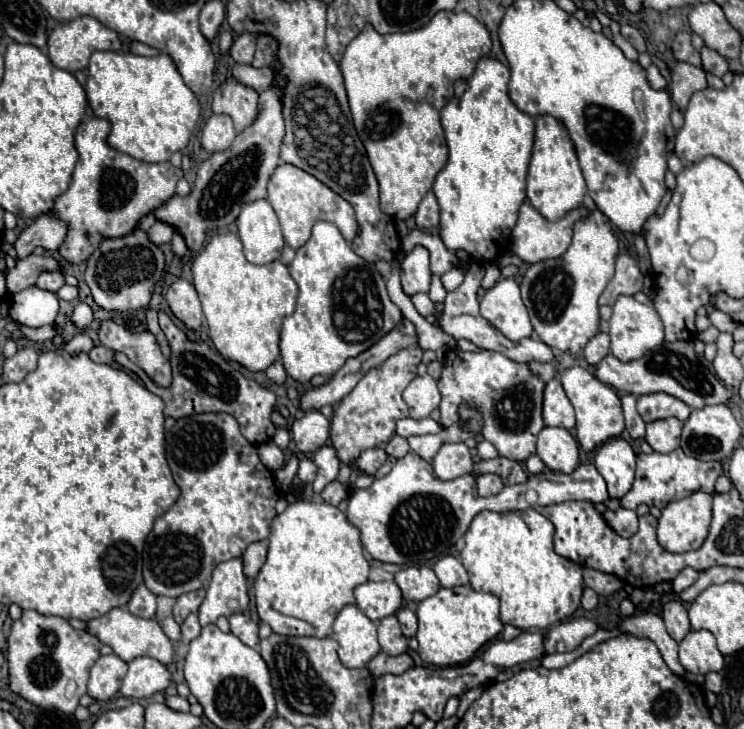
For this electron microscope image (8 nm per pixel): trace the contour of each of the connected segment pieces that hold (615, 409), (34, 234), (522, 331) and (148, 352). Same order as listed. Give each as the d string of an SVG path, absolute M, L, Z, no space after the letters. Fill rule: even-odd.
M573 366L573 368L563 370L559 380L561 380L563 388L565 388L567 398L571 400L571 404L575 408L575 414L577 414L575 434L577 434L577 442L579 442L579 446L583 450L587 450L587 452L595 450L603 442L621 436L621 432L625 430L623 410L621 410L621 400L619 400L617 392L611 386L599 382L593 376L593 372L589 372L587 368L581 368L581 366Z
M43 214L19 234L15 242L15 250L19 258L27 258L37 246L53 252L63 244L67 230L69 230L67 222L63 222L57 214Z
M501 278L479 300L481 316L489 320L509 340L517 342L533 334L527 308L521 300L519 284L513 278Z
M105 320L99 328L99 340L103 346L115 352L127 354L129 360L143 368L159 386L171 384L171 364L163 356L157 338L149 330L131 332L113 320Z

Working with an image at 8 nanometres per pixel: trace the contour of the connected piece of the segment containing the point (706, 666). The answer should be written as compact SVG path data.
M691 630L679 642L679 662L693 674L721 672L723 668L723 656L709 630Z

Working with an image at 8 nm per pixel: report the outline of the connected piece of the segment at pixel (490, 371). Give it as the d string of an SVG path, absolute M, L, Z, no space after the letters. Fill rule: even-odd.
M459 348L447 352L445 368L439 380L441 392L441 426L451 426L457 422L457 406L461 402L471 402L479 406L485 418L485 426L481 430L483 438L489 440L499 456L523 462L529 454L535 452L535 442L539 430L545 426L541 418L543 404L543 382L529 370L527 364L513 362L501 352L463 352Z

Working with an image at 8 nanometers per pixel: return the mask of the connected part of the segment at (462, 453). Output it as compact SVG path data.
M443 444L431 464L441 480L473 474L473 458L465 444Z

